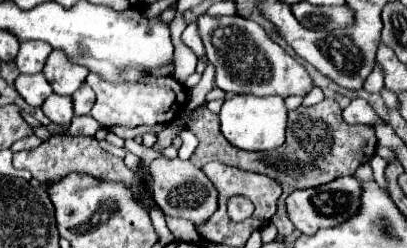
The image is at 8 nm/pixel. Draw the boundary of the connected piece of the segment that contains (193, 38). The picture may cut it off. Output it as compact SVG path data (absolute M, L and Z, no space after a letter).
M188 25L186 29L184 29L184 33L182 33L182 41L196 53L196 57L204 57L204 47L202 47L202 39L200 39L200 35L198 35L198 31L196 31L196 27L192 27L192 25Z

